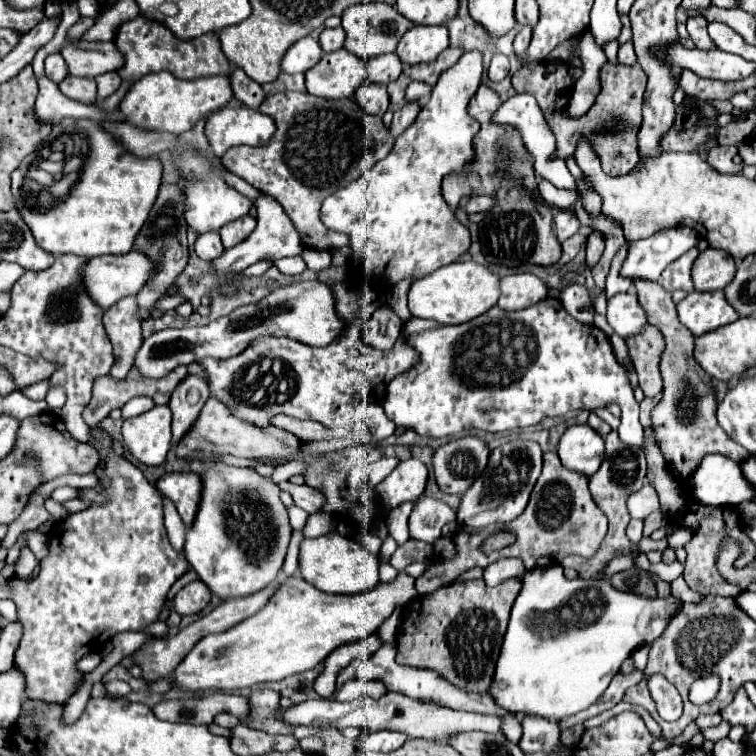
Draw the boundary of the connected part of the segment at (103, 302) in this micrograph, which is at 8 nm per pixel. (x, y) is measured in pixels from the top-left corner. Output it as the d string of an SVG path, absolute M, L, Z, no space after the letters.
M132 250L122 256L96 256L82 270L86 290L104 310L108 310L110 306L114 306L118 300L126 296L136 296L142 290L142 286L150 280L150 276L156 272L158 272L158 264L154 264L154 260L146 258L138 250Z

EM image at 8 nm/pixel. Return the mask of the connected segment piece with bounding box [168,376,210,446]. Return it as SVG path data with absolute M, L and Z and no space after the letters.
M188 376L174 390L168 406L172 410L172 434L174 446L184 438L184 434L194 426L204 402L210 398L208 384L198 376Z

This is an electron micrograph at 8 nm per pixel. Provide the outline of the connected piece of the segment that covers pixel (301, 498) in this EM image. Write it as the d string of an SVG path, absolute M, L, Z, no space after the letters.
M282 482L278 484L281 491L290 492L292 500L296 506L300 506L302 510L306 510L308 514L314 514L322 508L322 494L318 490L312 490L310 486L302 484L302 486L296 486L296 484L290 484L290 482Z

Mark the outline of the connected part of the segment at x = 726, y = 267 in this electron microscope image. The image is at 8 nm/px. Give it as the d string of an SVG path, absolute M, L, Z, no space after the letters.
M706 248L698 254L692 266L692 282L698 292L724 290L726 284L734 278L736 264L730 254L716 248Z

